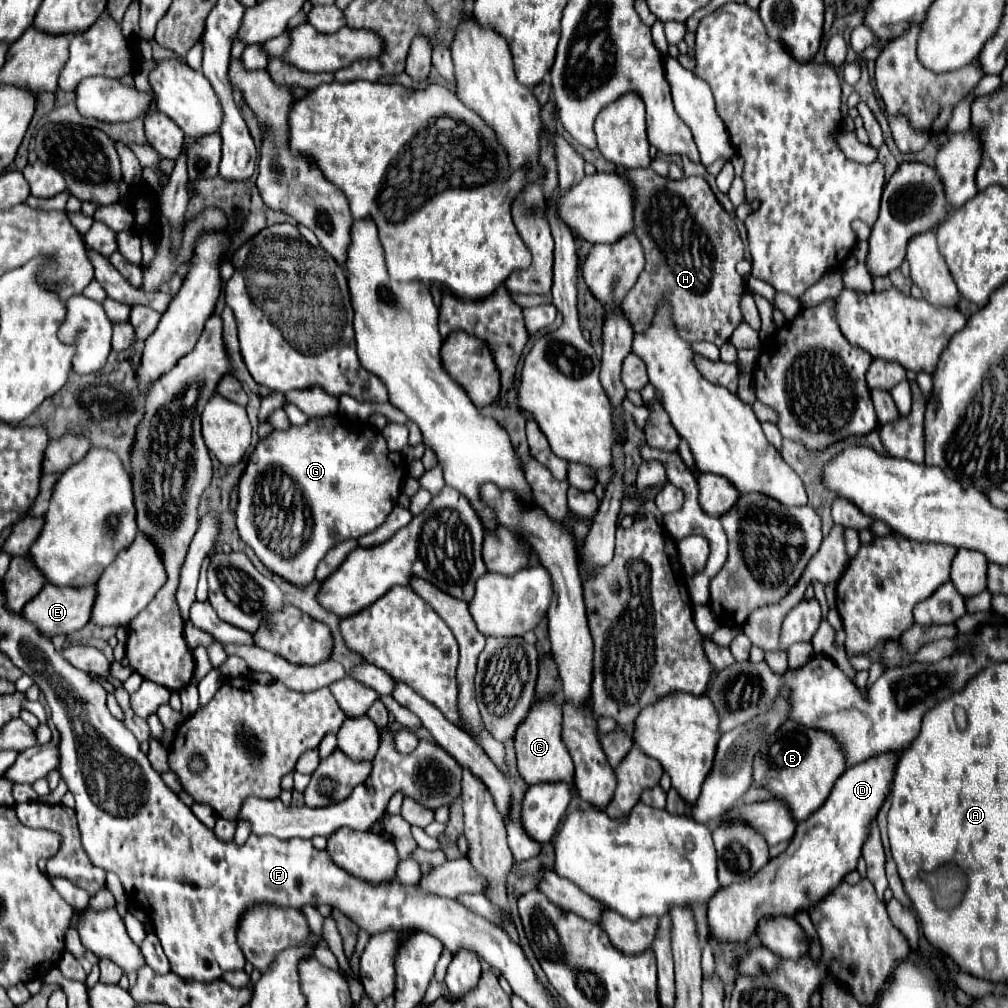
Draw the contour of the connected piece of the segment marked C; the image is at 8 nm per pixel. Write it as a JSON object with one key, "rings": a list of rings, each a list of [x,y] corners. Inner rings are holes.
{"rings":[[[551,696],[537,698],[535,704],[531,704],[527,718],[517,728],[517,734],[513,738],[515,752],[517,752],[517,768],[527,784],[533,786],[539,782],[557,782],[557,780],[571,782],[573,780],[573,760],[561,738],[561,730],[563,730],[561,704]]]}

